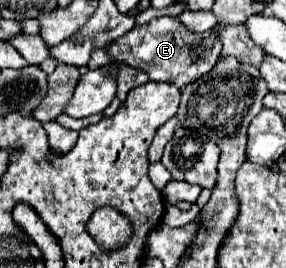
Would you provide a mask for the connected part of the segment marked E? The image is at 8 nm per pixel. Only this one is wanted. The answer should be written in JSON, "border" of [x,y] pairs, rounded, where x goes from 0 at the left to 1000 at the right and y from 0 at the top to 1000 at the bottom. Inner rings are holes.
{"border":[[[570,60],[528,75],[521,90],[472,97],[423,142],[395,149],[367,187],[395,224],[514,269],[542,306],[591,306],[619,328],[640,328],[661,306],[717,284],[752,246],[752,231],[766,224],[773,164],[759,149],[759,127],[675,127],[619,67]]]}

